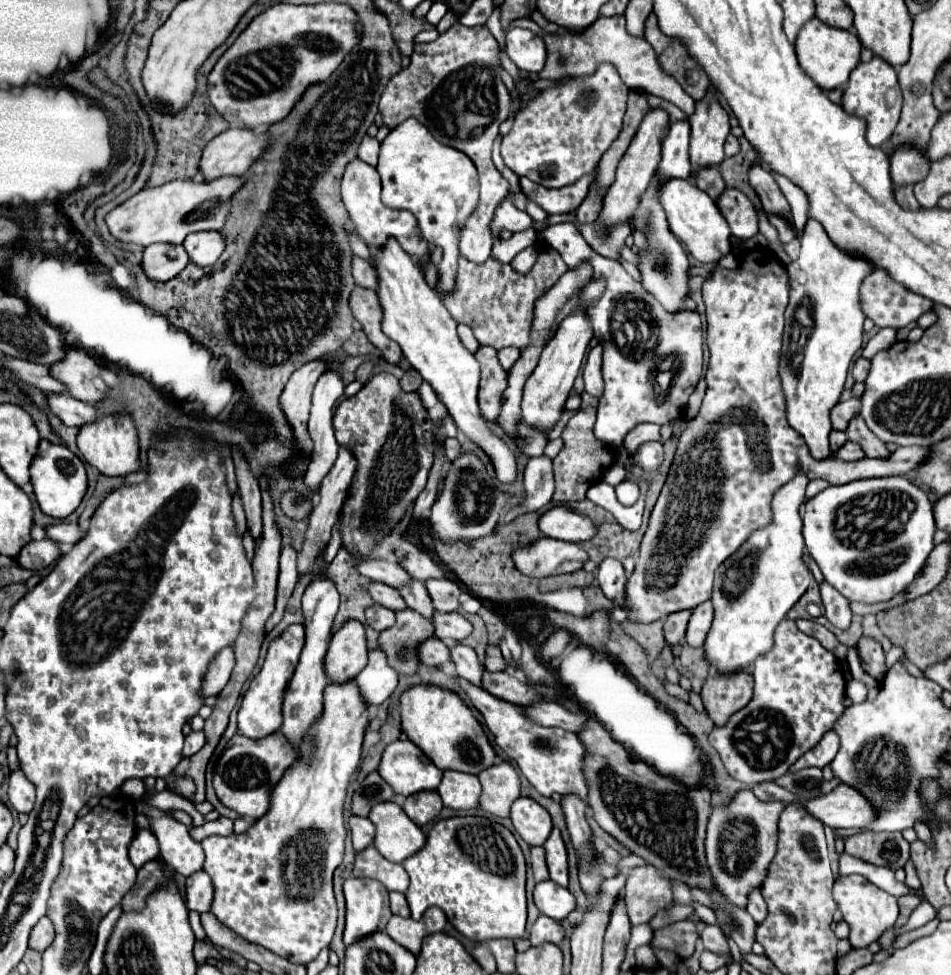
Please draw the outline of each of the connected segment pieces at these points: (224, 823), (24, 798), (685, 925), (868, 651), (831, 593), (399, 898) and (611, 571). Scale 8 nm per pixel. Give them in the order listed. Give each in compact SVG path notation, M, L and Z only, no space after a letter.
M219 818L215 822L205 822L203 826L199 828L191 828L191 836L201 842L205 836L211 836L211 834L231 834L233 832L233 820L231 818Z
M21 770L11 772L9 778L9 802L17 812L31 812L35 804L35 786L25 778Z
M683 920L683 922L675 922L671 926L657 930L651 946L671 950L679 958L691 958L693 952L695 952L697 936L699 936L699 932L697 932L695 924Z
M861 636L861 640L857 642L857 652L861 658L863 670L871 678L879 678L885 672L885 652L877 640L869 636Z
M821 584L821 598L823 598L823 606L825 606L825 616L827 620L841 628L847 630L851 624L851 608L849 602L845 600L845 596L841 596L837 590L831 588L831 584Z
M389 892L389 898L391 898L391 912L407 918L409 916L409 904L407 904L405 896L401 892Z
M605 558L599 568L597 568L597 582L603 590L603 594L615 604L615 606L625 606L625 584L627 584L627 576L623 570L623 564L613 560L613 558Z

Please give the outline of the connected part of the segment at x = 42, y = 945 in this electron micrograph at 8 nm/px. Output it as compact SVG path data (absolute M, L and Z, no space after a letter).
M43 916L43 920L33 928L31 936L29 936L29 948L43 952L45 948L49 948L49 944L55 940L55 928L53 922Z

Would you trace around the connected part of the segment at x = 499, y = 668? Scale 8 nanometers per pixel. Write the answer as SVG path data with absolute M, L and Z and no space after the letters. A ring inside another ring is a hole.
M489 646L489 648L487 648L485 668L487 668L487 672L503 672L503 670L507 670L499 646Z

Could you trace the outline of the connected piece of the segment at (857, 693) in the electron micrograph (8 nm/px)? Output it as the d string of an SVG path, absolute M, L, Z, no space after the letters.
M851 680L847 684L847 696L857 704L857 702L863 702L867 698L867 686L863 682L857 682L857 680Z

